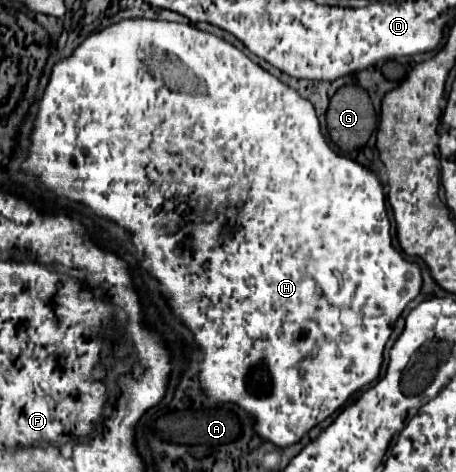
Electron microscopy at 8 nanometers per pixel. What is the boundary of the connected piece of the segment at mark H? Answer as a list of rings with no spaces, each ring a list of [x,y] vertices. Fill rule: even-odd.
[[[126,19],[116,25],[110,25],[104,31],[92,33],[74,51],[72,57],[60,61],[52,69],[48,87],[44,91],[44,97],[38,101],[38,107],[40,111],[34,121],[32,149],[30,157],[22,167],[22,173],[38,181],[42,189],[80,201],[88,205],[94,213],[116,221],[122,229],[132,233],[136,245],[147,244],[138,266],[159,281],[162,285],[161,292],[169,306],[198,339],[202,349],[200,387],[208,399],[216,403],[230,401],[240,405],[256,417],[256,431],[262,439],[278,447],[286,447],[299,442],[313,427],[326,417],[330,417],[334,411],[338,411],[358,389],[378,379],[384,345],[392,335],[392,323],[400,317],[404,307],[420,293],[422,275],[420,267],[414,261],[404,259],[402,253],[398,253],[392,247],[390,219],[380,179],[370,169],[362,167],[360,163],[344,155],[340,157],[330,149],[330,145],[326,145],[326,139],[320,133],[318,117],[308,99],[304,99],[297,91],[272,77],[254,61],[250,61],[234,45],[212,33],[204,33],[190,25],[170,21]],[[220,165],[228,169],[230,177],[224,175]],[[252,173],[270,173],[272,179],[258,181],[252,179]],[[218,177],[226,181],[230,179],[228,185],[234,187],[240,181],[240,185],[244,187],[234,193],[220,193]]]

